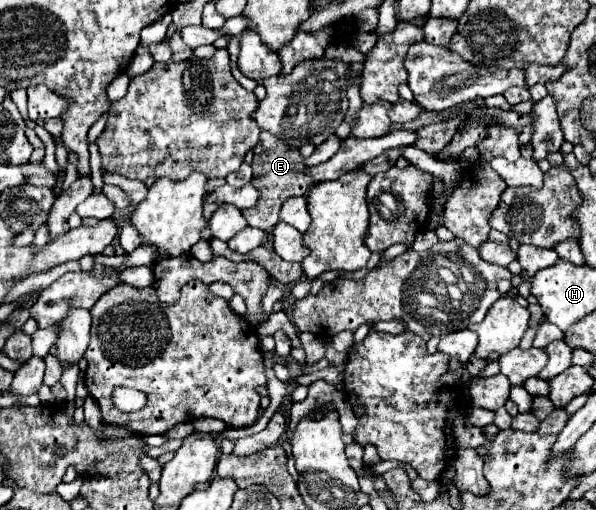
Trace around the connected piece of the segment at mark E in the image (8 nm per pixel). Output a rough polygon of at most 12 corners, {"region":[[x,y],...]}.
{"region":[[264,130],[254,146],[260,200],[242,210],[270,232],[282,204],[314,186],[304,156]]}

